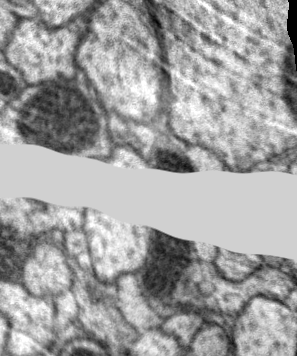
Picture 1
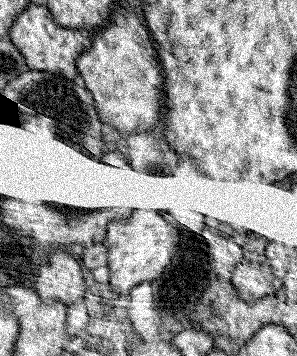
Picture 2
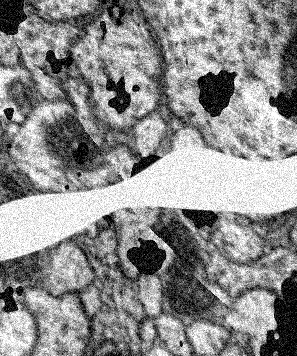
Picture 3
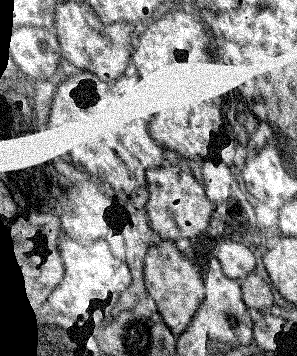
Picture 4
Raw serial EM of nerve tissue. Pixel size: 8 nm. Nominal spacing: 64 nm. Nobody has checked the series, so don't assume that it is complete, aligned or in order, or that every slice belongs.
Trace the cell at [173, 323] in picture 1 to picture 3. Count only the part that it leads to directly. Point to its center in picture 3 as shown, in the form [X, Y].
[208, 340]

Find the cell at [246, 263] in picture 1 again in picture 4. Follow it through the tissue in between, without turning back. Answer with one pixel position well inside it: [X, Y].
[266, 178]

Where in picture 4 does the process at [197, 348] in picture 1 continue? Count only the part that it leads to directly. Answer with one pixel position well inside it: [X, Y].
[257, 295]

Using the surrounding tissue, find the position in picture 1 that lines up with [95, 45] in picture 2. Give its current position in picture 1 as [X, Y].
[92, 26]

